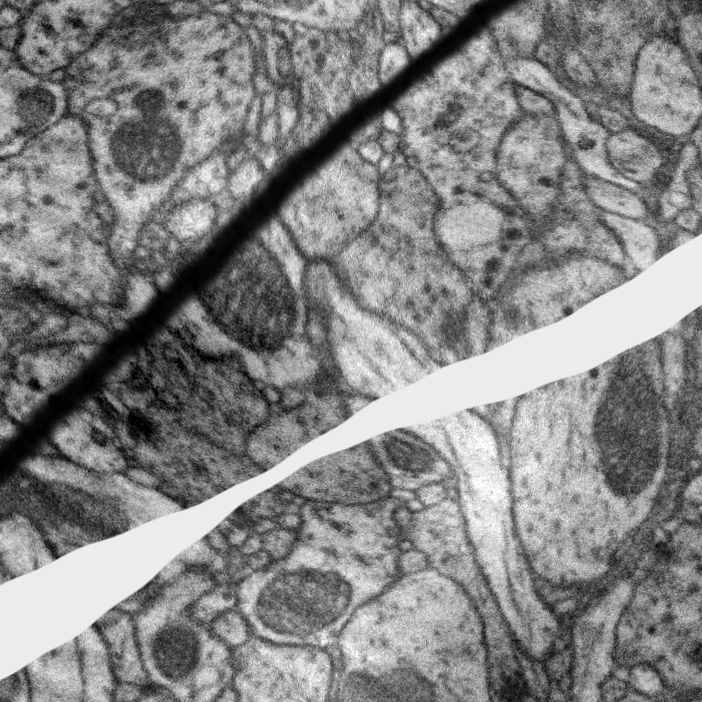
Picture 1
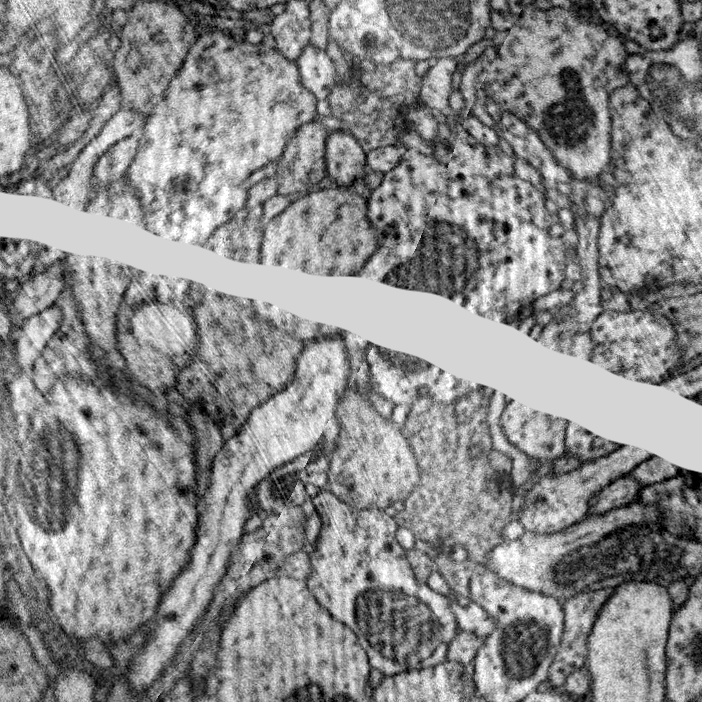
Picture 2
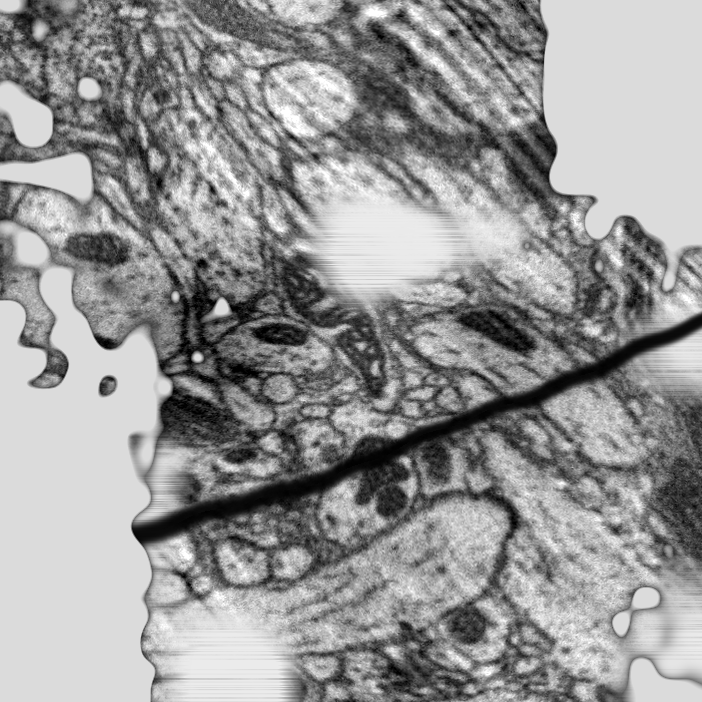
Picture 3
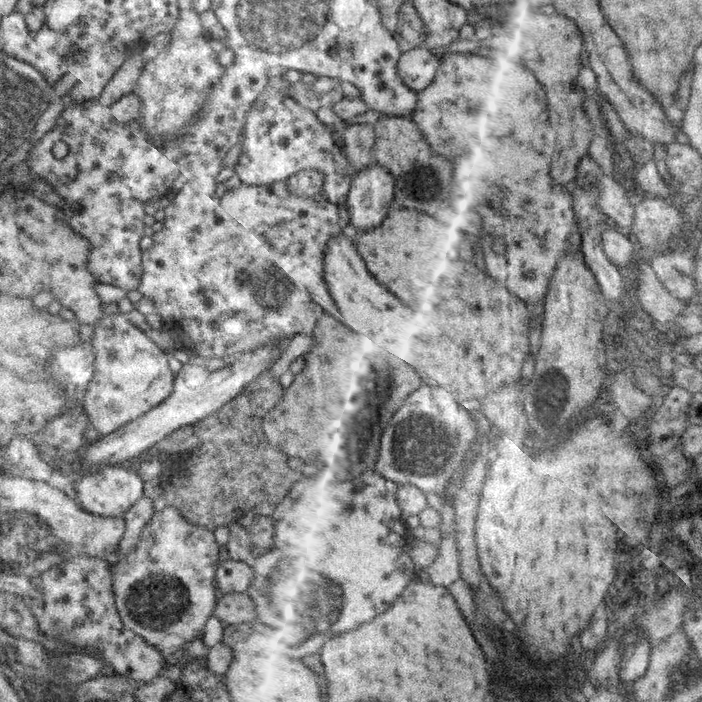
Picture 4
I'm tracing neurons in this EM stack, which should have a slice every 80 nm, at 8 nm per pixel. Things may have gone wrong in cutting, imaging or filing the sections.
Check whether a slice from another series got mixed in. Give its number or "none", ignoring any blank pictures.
3

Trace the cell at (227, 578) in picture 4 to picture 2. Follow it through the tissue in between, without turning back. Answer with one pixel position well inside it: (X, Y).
(470, 618)

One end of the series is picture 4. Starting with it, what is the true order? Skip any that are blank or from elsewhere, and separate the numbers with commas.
4, 2, 1

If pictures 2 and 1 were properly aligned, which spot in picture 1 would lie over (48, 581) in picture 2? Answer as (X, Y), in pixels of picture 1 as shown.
(623, 541)

